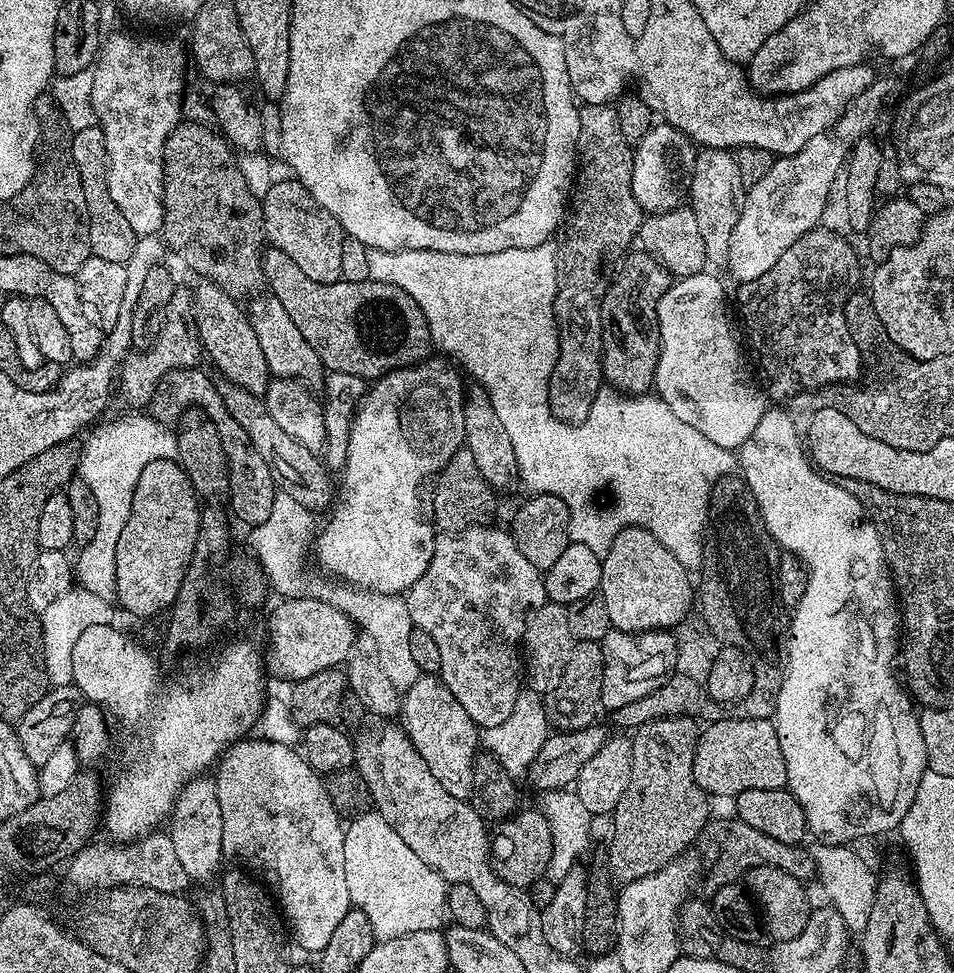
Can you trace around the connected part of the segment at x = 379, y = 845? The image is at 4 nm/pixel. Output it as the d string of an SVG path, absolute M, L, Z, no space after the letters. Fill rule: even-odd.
M375 810L364 812L345 827L344 857L346 858L346 890L350 890L352 907L366 914L377 941L398 938L414 930L441 927L440 919L443 921L446 916L444 907L446 881L433 868L426 866L426 862L422 862L422 858L418 858L418 854L414 854L414 850L410 850L406 842L402 842L402 838L398 838L390 822L386 822L386 818L382 818L379 812Z

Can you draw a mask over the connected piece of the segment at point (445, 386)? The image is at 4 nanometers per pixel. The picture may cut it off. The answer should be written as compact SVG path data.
M422 360L371 381L353 411L348 425L348 447L342 460L344 477L338 480L340 504L333 506L332 517L314 540L321 566L347 585L387 596L404 594L414 582L418 582L418 578L422 578L430 562L434 528L429 521L428 525L420 520L420 487L424 480L431 481L450 458L465 447L463 408L466 384L460 381L461 373L451 363L440 360Z

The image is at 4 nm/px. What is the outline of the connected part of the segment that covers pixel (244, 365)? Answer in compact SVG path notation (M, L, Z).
M202 280L193 297L193 324L199 334L201 349L212 360L219 375L229 380L234 386L242 386L242 390L248 390L254 395L263 397L268 389L270 373L266 366L266 358L262 355L262 346L258 346L258 334L248 322L243 307L238 305L237 297L231 296L226 290L222 290L217 284Z

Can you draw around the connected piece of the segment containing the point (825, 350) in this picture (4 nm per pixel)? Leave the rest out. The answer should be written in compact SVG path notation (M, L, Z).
M817 226L802 234L802 238L798 238L798 242L794 242L794 246L762 274L762 278L745 280L737 287L740 289L736 292L734 308L740 311L740 320L744 323L742 336L747 351L750 356L752 351L756 359L755 371L758 376L760 371L763 391L776 402L788 402L784 400L803 392L812 394L829 385L848 384L862 372L860 351L854 346L854 338L850 338L846 326L846 309L853 299L852 291L860 284L860 256L852 249L850 241L824 227Z

